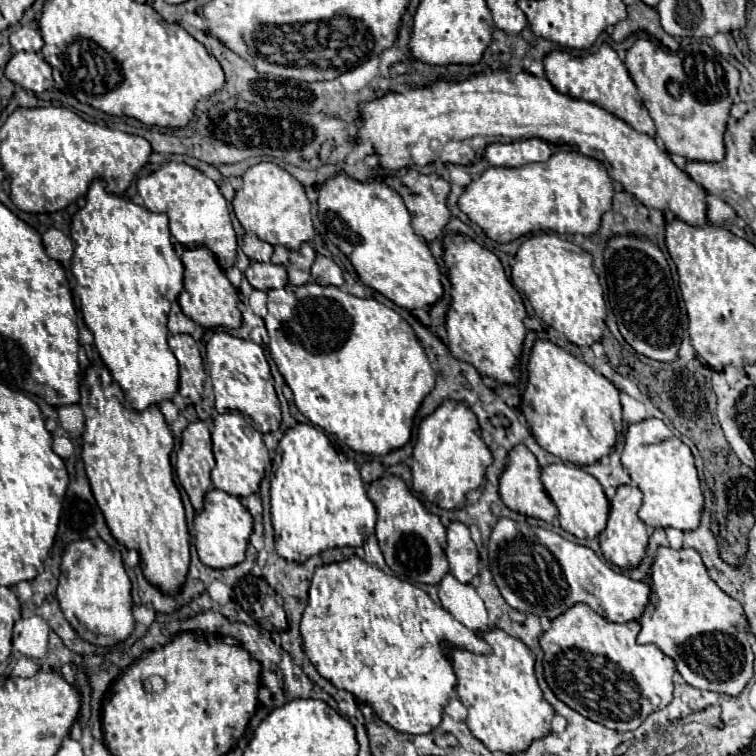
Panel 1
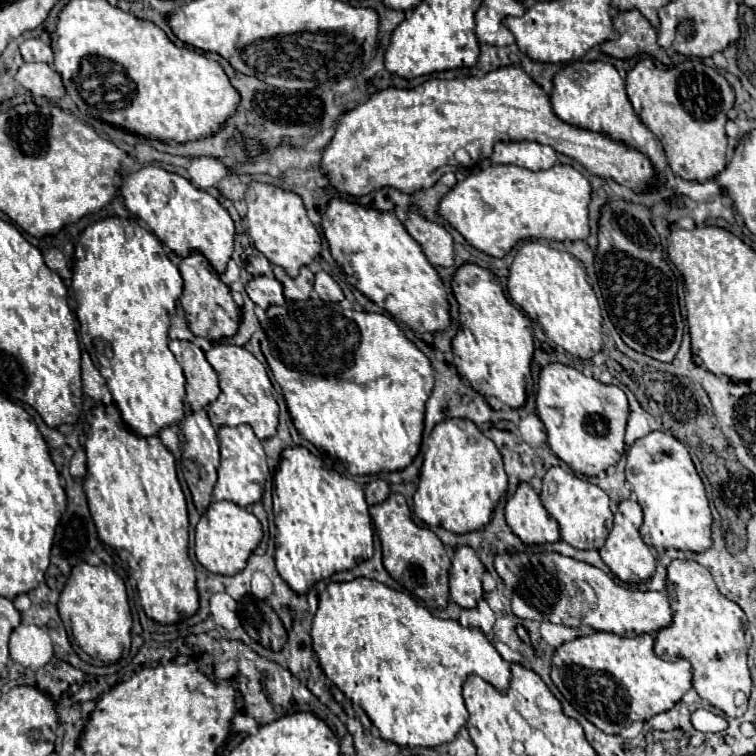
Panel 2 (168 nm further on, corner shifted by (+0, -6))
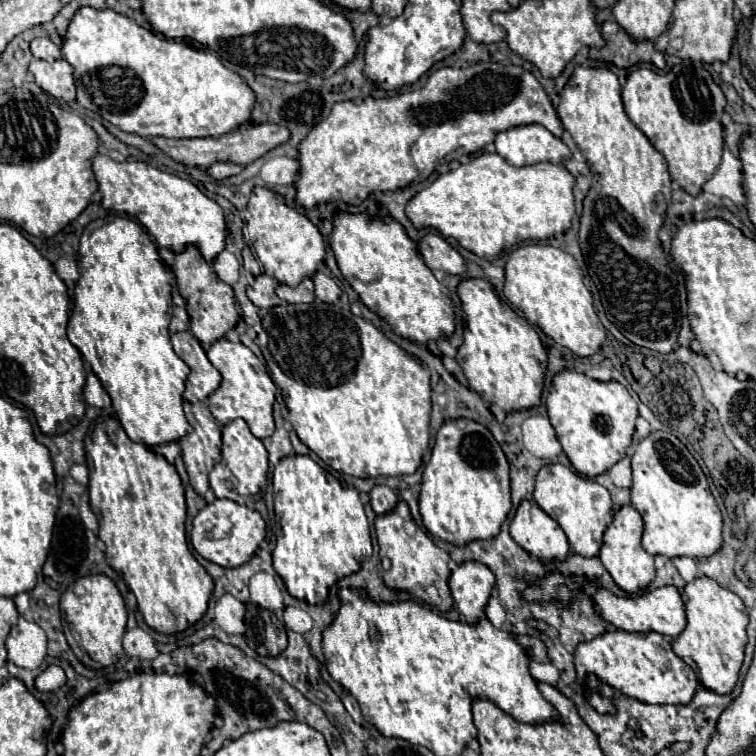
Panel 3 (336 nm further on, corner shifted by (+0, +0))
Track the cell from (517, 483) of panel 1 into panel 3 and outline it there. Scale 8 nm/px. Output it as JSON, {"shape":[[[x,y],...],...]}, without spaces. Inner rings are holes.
{"shape":[[[522,500],[510,522],[510,536],[530,556],[540,560],[562,560],[570,546],[564,530],[534,500]]]}

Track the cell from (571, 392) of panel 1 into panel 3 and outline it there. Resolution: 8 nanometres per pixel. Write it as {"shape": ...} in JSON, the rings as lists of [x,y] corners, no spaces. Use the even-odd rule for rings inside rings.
{"shape":[[[562,370],[552,380],[552,388],[546,398],[546,410],[562,450],[570,458],[576,472],[586,478],[606,472],[626,456],[626,450],[632,444],[638,404],[616,380],[600,382],[574,370]]]}

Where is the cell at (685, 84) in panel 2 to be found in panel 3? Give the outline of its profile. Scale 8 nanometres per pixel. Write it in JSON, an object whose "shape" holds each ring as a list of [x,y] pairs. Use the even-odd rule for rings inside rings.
{"shape":[[[684,60],[682,64],[674,66],[666,74],[656,74],[652,68],[644,68],[644,66],[634,68],[622,88],[622,100],[624,100],[628,118],[648,136],[648,140],[656,146],[656,150],[664,154],[672,180],[676,180],[686,192],[696,196],[702,190],[702,186],[712,178],[716,168],[720,166],[722,146],[724,146],[720,118],[724,114],[726,96],[720,90],[720,86],[712,80],[704,64]]]}

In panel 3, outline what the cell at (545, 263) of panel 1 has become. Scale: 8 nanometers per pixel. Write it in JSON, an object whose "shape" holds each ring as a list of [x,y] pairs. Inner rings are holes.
{"shape":[[[524,244],[510,254],[504,270],[504,296],[524,312],[528,322],[578,356],[592,356],[602,348],[606,330],[594,312],[594,300],[582,282],[578,262],[568,252],[548,244]]]}

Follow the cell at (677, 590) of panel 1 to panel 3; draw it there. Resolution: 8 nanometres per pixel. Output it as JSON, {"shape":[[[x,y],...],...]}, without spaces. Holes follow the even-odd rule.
{"shape":[[[708,576],[692,580],[680,594],[686,608],[686,628],[680,636],[674,638],[672,650],[696,672],[704,688],[720,696],[732,694],[744,662],[748,626],[748,612],[744,602],[734,592],[718,586],[718,582]]]}

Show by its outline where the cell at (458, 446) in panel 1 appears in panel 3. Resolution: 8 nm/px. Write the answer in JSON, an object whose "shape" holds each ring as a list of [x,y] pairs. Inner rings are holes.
{"shape":[[[464,418],[446,420],[440,426],[432,458],[424,468],[418,504],[426,530],[456,546],[476,538],[492,538],[500,532],[512,508],[510,476],[506,456],[486,426]]]}

